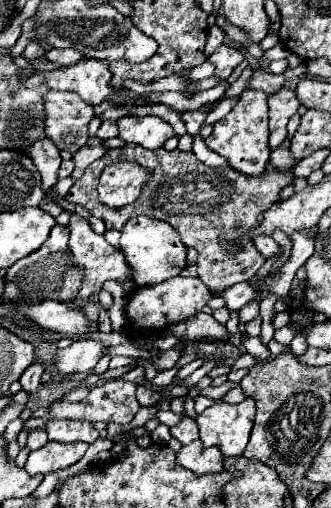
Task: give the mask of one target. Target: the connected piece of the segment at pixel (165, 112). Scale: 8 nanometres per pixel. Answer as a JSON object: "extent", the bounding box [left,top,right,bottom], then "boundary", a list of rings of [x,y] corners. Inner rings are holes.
{"extent":[123,104,186,137],"boundary":[[[149,104],[147,106],[133,106],[123,105],[127,110],[131,112],[133,116],[143,117],[146,115],[154,115],[162,118],[172,125],[179,137],[186,134],[186,128],[184,122],[181,120],[181,113],[175,111],[166,104]]]}

